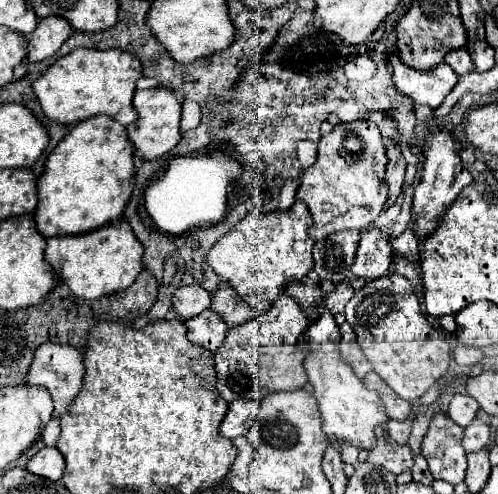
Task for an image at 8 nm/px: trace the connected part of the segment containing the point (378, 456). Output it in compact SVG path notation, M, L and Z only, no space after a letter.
M382 437L378 439L376 447L372 449L372 453L368 455L368 459L376 465L382 465L384 469L388 469L394 475L400 475L404 471L408 471L414 461L412 461L412 451L408 449L408 445L398 445L398 443L386 443L382 441Z

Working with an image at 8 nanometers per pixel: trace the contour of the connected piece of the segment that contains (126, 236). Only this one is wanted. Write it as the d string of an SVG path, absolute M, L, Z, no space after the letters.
M126 221L104 225L82 235L52 237L46 241L46 263L56 271L58 279L80 299L100 299L104 295L120 293L132 285L142 271L142 245L134 237Z

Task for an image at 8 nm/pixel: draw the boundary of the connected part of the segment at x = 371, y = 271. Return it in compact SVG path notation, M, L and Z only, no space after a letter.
M376 227L364 229L356 251L356 261L350 267L350 271L356 277L364 277L364 279L376 279L376 277L388 275L392 255L394 255L394 249L390 247L386 233L382 233Z

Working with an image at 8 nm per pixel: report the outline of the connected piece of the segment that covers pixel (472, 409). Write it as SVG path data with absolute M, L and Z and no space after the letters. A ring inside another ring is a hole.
M456 393L448 407L450 419L454 423L458 423L460 427L468 427L476 419L478 411L480 411L480 405L476 401L472 401L472 397L462 395L462 393Z

